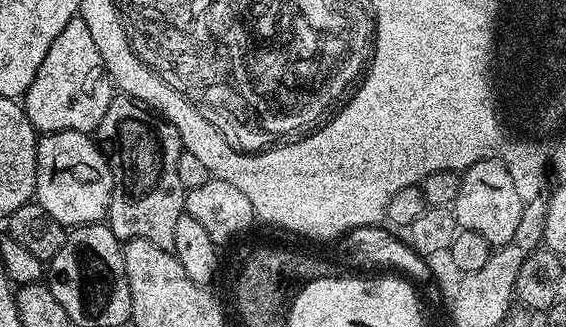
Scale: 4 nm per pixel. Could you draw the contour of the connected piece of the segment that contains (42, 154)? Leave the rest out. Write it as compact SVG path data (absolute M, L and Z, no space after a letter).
M67 130L43 135L36 143L34 198L65 228L103 223L108 217L108 205L112 199L112 170L105 151L82 132Z

